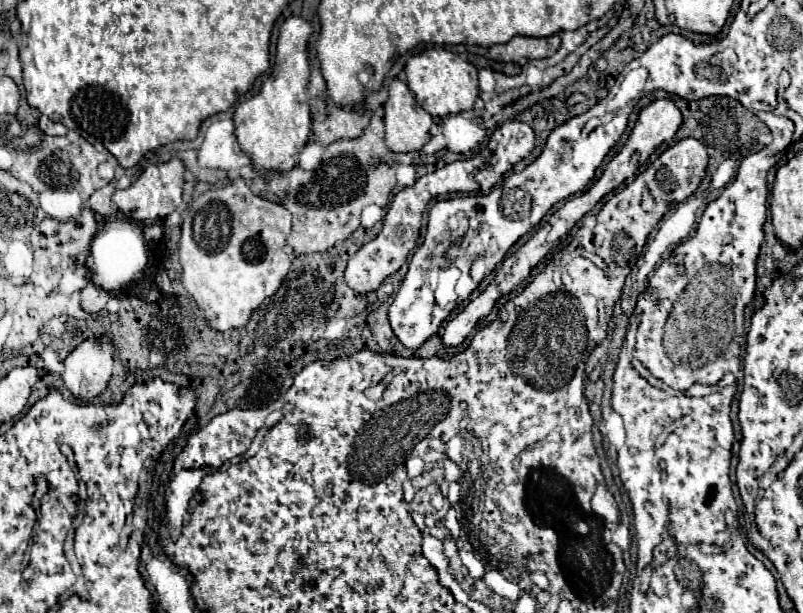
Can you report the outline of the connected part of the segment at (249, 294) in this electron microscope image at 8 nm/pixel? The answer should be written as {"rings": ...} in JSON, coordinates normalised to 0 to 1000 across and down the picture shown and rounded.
{"rings":[[[303,290],[245,320],[228,352],[225,375],[225,460],[253,509],[255,529],[270,542],[303,535],[362,440],[362,424],[352,411],[362,349],[350,333],[318,320]]]}

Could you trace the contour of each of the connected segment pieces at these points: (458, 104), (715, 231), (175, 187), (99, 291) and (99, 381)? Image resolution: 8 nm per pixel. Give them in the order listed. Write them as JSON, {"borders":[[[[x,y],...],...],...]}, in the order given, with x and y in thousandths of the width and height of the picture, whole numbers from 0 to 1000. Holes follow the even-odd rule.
{"borders":[[[[534,78],[524,88],[512,91],[504,108],[504,121],[507,140],[514,150],[519,170],[537,189],[557,189],[587,179],[597,157],[594,111],[554,78]]],[[[956,241],[929,254],[915,294],[905,300],[900,316],[878,339],[866,385],[843,401],[838,414],[816,437],[816,447],[808,457],[811,480],[798,483],[788,581],[798,587],[813,613],[841,636],[856,636],[863,626],[893,626],[903,607],[920,607],[923,600],[923,555],[928,548],[925,509],[940,483],[940,427],[951,392],[950,370],[955,357],[958,310],[954,287],[963,268],[968,268],[968,258]],[[885,519],[890,519],[890,535],[883,535]]],[[[215,258],[215,261],[205,264],[205,268],[188,268],[161,307],[146,310],[138,320],[138,330],[141,330],[148,352],[163,356],[168,362],[183,362],[183,359],[205,356],[208,349],[213,349],[225,333],[228,284],[230,284],[230,271],[220,258]]],[[[111,460],[103,473],[101,473],[101,502],[111,512],[116,509],[126,509],[133,496],[133,489],[138,486],[136,476],[131,476],[128,470],[121,470],[116,460]]],[[[126,551],[106,555],[83,581],[78,620],[96,653],[113,653],[133,633],[143,597],[141,574],[141,561]]]]}

